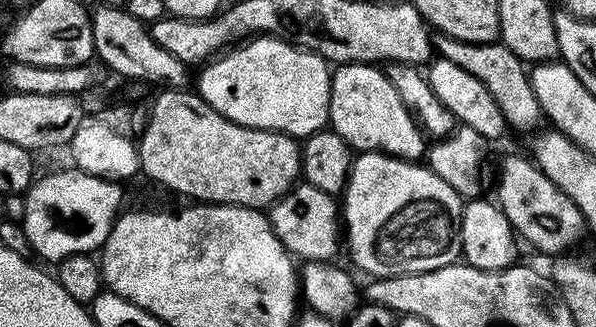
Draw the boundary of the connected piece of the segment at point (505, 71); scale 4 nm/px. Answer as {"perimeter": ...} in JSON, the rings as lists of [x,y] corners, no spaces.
{"perimeter":[[[441,36],[436,39],[435,50],[440,57],[451,60],[451,64],[463,68],[463,72],[471,72],[471,76],[485,85],[512,129],[514,126],[517,130],[529,130],[543,122],[539,100],[535,100],[535,92],[529,83],[526,63],[520,62],[500,41],[464,42],[458,38]]]}

